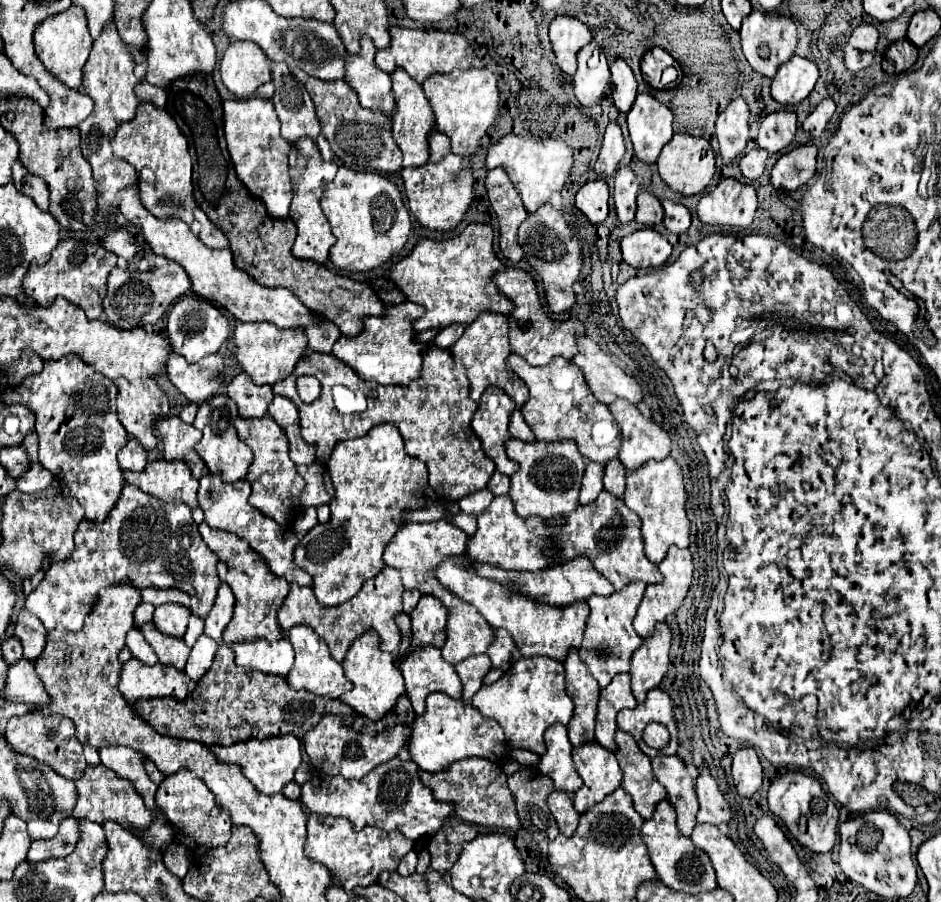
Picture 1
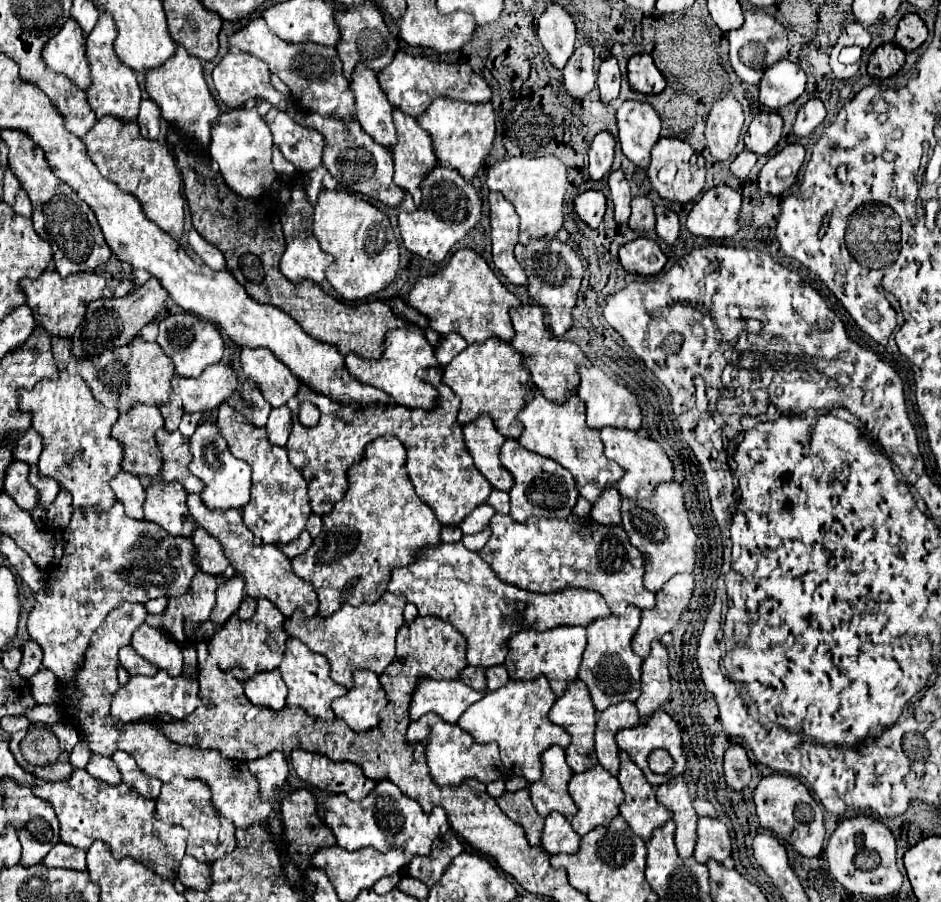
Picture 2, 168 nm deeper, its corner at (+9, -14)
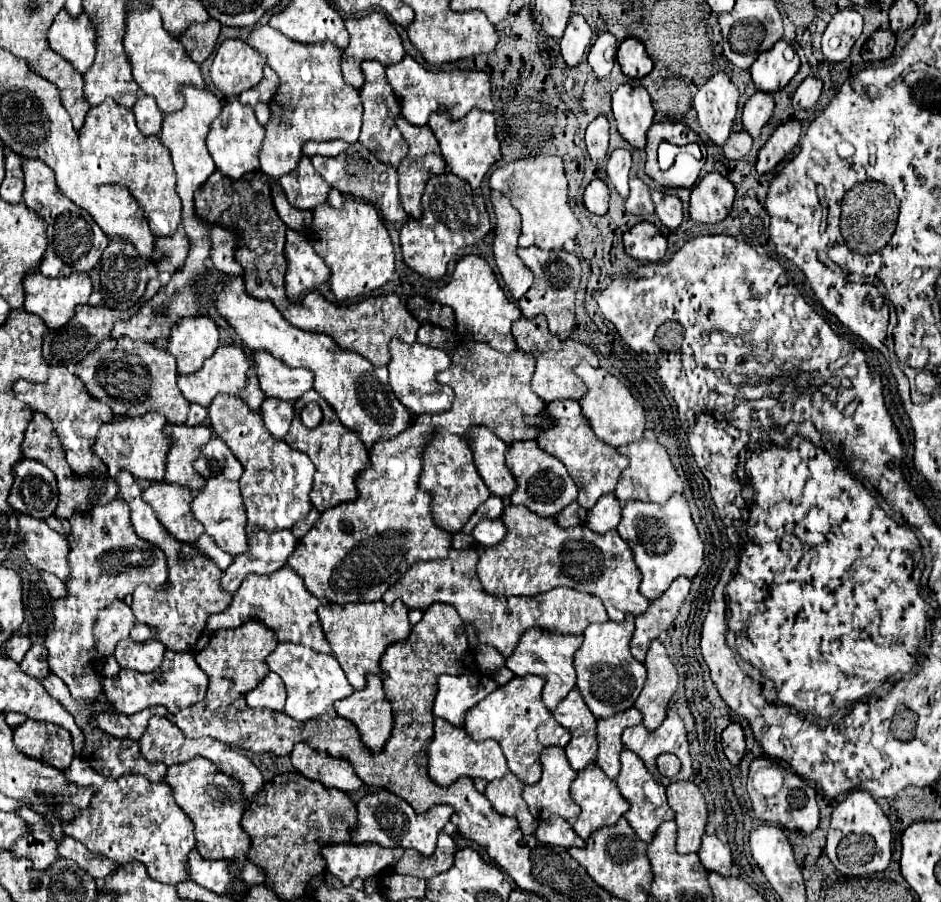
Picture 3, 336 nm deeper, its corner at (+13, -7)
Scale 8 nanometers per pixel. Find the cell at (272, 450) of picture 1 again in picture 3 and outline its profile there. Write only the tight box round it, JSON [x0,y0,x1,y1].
[209,397,315,533]

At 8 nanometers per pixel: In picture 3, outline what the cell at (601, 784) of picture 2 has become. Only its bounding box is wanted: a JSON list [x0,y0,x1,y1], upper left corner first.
[571,763,629,839]

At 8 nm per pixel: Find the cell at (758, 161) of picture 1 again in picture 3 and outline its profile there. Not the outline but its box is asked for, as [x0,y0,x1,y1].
[723,131,753,161]

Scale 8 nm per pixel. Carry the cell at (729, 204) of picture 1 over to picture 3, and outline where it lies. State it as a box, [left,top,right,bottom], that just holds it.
[689,173,735,223]

